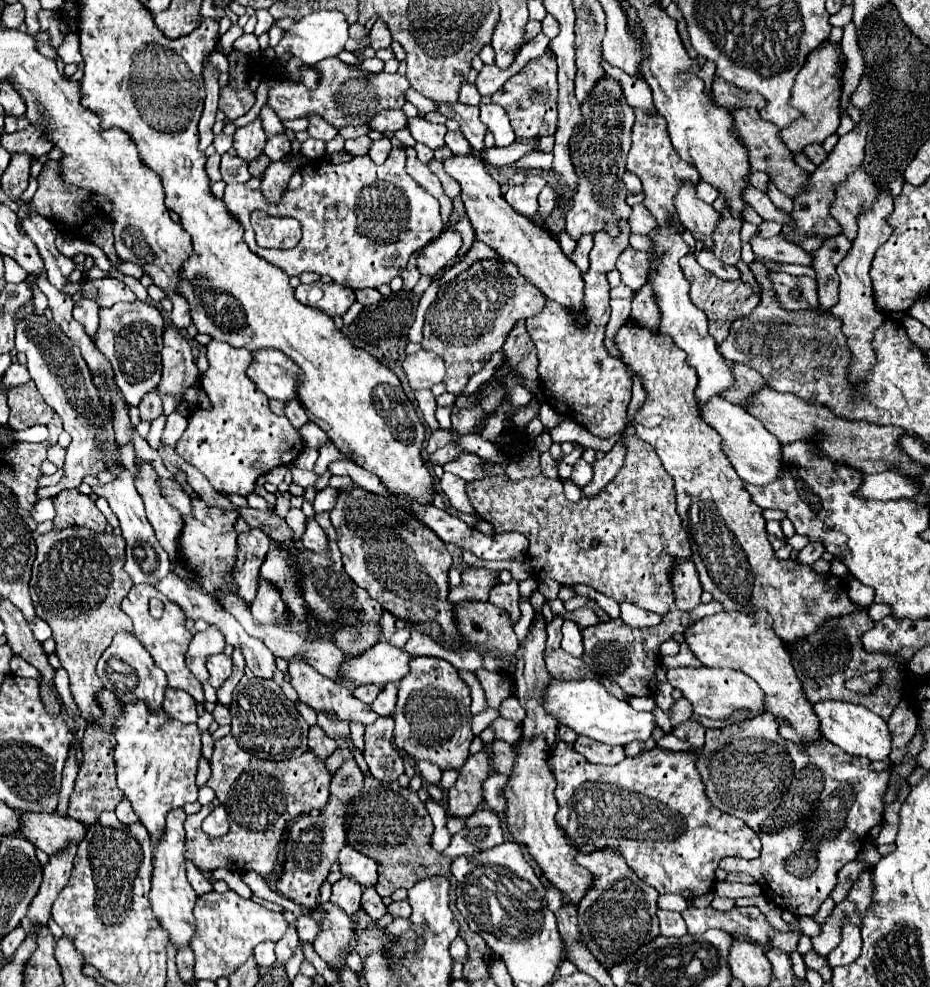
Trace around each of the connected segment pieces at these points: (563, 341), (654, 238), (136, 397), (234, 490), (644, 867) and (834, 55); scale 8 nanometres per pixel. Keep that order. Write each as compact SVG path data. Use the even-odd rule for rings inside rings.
M606 232L594 234L594 248L590 252L590 268L584 278L584 308L582 314L570 312L552 300L540 314L526 320L528 334L538 350L540 388L546 402L562 416L578 422L598 438L610 438L628 424L628 402L632 396L632 378L626 366L610 356L604 346L604 332L610 318L608 270L614 268L622 244L614 242Z
M656 226L656 230L652 230L652 234L648 234L648 238L652 242L652 248L648 252L650 272L648 272L646 280L648 280L648 284L652 284L654 300L660 308L660 326L658 328L662 334L668 334L678 348L682 348L688 354L686 360L690 366L696 368L696 374L698 374L698 386L696 386L694 394L696 394L696 400L704 404L712 396L720 394L722 390L728 390L734 384L730 364L724 362L724 358L716 350L714 338L708 334L706 314L700 312L688 296L690 284L684 278L684 272L682 272L678 260L684 254L688 254L690 248L682 242L682 238L674 226Z
M136 300L132 304L116 304L112 308L100 308L100 326L96 330L96 338L92 340L96 348L110 360L114 368L114 380L128 406L138 406L140 400L146 394L154 392L160 382L162 330L164 320L160 316L160 310L146 302Z
M212 340L208 346L210 368L200 376L212 408L196 408L188 416L188 428L176 444L176 452L194 468L198 468L218 494L248 496L256 488L256 480L276 468L288 466L302 452L302 436L286 416L276 416L268 408L268 398L246 376L252 352L234 348L226 342Z
M558 742L550 754L550 770L556 778L558 800L558 824L566 830L566 836L576 844L578 852L594 850L620 850L626 864L646 884L654 886L660 894L680 894L686 900L702 896L714 886L714 872L718 862L726 856L754 860L760 856L760 840L756 832L736 816L724 814L708 802L700 772L696 770L696 752L674 752L666 748L644 750L634 758L624 758L614 766L598 766L578 754L572 744Z
M826 40L808 56L808 62L796 74L790 106L800 110L802 118L792 122L792 126L786 126L780 130L780 140L784 142L792 158L798 152L802 152L808 144L822 144L822 140L826 140L830 134L838 130L840 126L840 116L838 116L838 100L840 100L838 86L840 84L836 78L838 70L840 70L840 50L834 48L834 44Z

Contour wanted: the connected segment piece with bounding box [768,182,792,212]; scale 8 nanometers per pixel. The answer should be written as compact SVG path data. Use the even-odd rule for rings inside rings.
M772 182L768 184L768 198L772 200L772 204L778 208L778 210L784 210L784 212L792 212L792 200L786 198L786 194L782 194Z

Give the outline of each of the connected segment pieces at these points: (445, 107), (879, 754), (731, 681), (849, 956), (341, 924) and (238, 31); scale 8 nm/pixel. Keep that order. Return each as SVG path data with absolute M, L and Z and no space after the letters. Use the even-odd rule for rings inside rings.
M460 102L454 104L440 104L438 112L442 112L446 118L454 118L460 124L460 132L468 140L474 152L484 152L484 136L486 136L486 126L480 122L478 116L478 106L466 106Z
M828 700L828 702L816 702L814 714L820 718L820 732L830 740L832 744L840 746L844 752L852 756L866 756L870 760L886 760L890 754L890 734L886 722L870 712L866 706L840 702L840 700Z
M702 666L702 668L670 668L668 680L674 688L678 688L684 694L684 698L688 698L692 702L694 714L708 716L714 720L730 718L732 708L748 708L752 712L752 716L764 714L764 692L744 672L738 672L732 668L706 668L706 666Z
M844 924L842 928L842 940L836 946L836 950L832 950L826 956L826 962L830 968L836 966L846 966L850 962L854 962L858 958L862 950L862 938L860 938L860 928L854 924Z
M318 900L316 902L316 906L314 908L310 908L310 912L314 912L314 910L324 910L324 918L318 922L318 926L320 926L320 934L316 936L316 942L312 942L312 946L314 946L314 950L316 950L316 954L330 966L330 968L334 968L334 970L340 970L342 966L346 966L346 956L348 956L348 952L350 952L350 948L348 948L348 942L350 942L350 938L352 938L352 928L350 928L350 918L336 906L336 904L332 904L332 902L322 902L322 900Z
M232 24L229 30L220 35L218 38L218 43L222 48L222 54L228 56L232 49L234 49L234 42L243 34L243 28L236 24Z

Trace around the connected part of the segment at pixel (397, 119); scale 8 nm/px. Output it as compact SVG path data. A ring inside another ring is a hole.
M382 110L370 118L366 126L376 132L396 132L400 128L406 128L406 114L402 110Z

